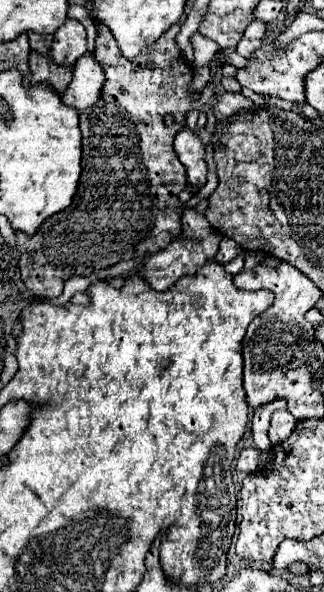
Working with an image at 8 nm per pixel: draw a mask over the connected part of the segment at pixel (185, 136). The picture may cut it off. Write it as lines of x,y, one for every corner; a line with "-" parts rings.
182,130
174,138
174,150
178,154
178,160
186,168
188,186
192,186
194,192
198,192
206,184
206,162
204,162
204,146
200,138
192,130

